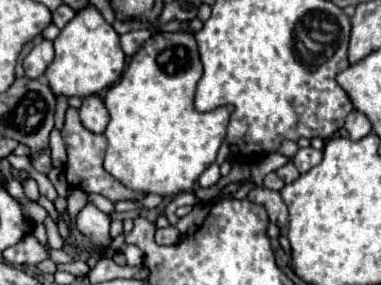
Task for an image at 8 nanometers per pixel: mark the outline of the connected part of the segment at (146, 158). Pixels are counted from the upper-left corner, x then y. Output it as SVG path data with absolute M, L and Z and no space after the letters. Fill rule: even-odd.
M155 33L147 39L139 51L131 57L121 81L105 93L105 107L109 111L109 125L105 129L107 151L105 151L105 171L111 173L131 191L155 193L165 199L173 199L179 193L193 189L199 175L215 161L217 151L225 139L225 127L233 107L217 107L209 113L197 113L193 107L195 87L201 79L201 61L197 53L197 43L191 33ZM175 59L185 59L177 65L173 73L167 71L167 63Z

